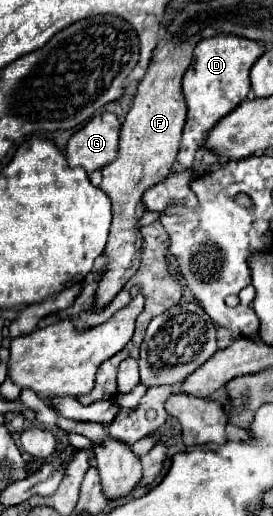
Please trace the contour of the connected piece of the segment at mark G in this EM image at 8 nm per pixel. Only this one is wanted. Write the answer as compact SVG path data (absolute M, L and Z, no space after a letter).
M98 114L68 140L66 160L72 168L80 166L88 174L100 170L118 156L118 138L120 122L116 114Z

